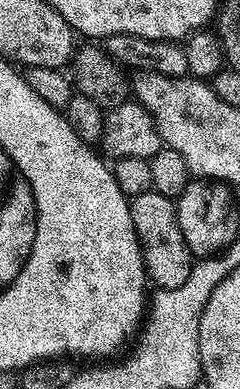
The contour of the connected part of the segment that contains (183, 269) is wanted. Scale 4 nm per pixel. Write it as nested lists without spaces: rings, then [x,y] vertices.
[[[151,190],[130,200],[130,213],[132,214],[132,226],[136,230],[142,247],[142,260],[146,263],[149,283],[155,289],[176,290],[184,286],[190,273],[192,257],[184,242],[184,234],[180,234],[175,201],[171,197]]]

